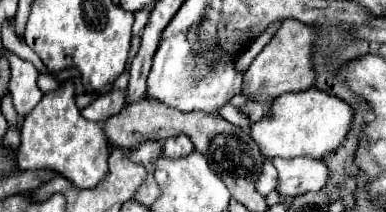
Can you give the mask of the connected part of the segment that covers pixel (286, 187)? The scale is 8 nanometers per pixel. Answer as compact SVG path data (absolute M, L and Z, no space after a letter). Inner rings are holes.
M294 157L294 159L272 159L274 167L278 169L278 193L280 195L302 195L308 191L320 191L328 179L330 169L322 159L314 157Z

